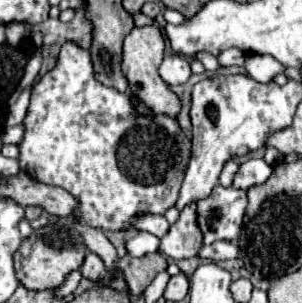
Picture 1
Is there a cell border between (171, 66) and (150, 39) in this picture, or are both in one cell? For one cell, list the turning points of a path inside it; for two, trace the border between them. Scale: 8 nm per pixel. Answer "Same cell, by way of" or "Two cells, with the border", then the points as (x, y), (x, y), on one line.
Two cells, with the border (167, 53), (164, 57), (164, 60), (162, 61), (162, 64), (160, 65), (159, 74), (160, 77), (162, 77), (162, 79), (171, 87)

